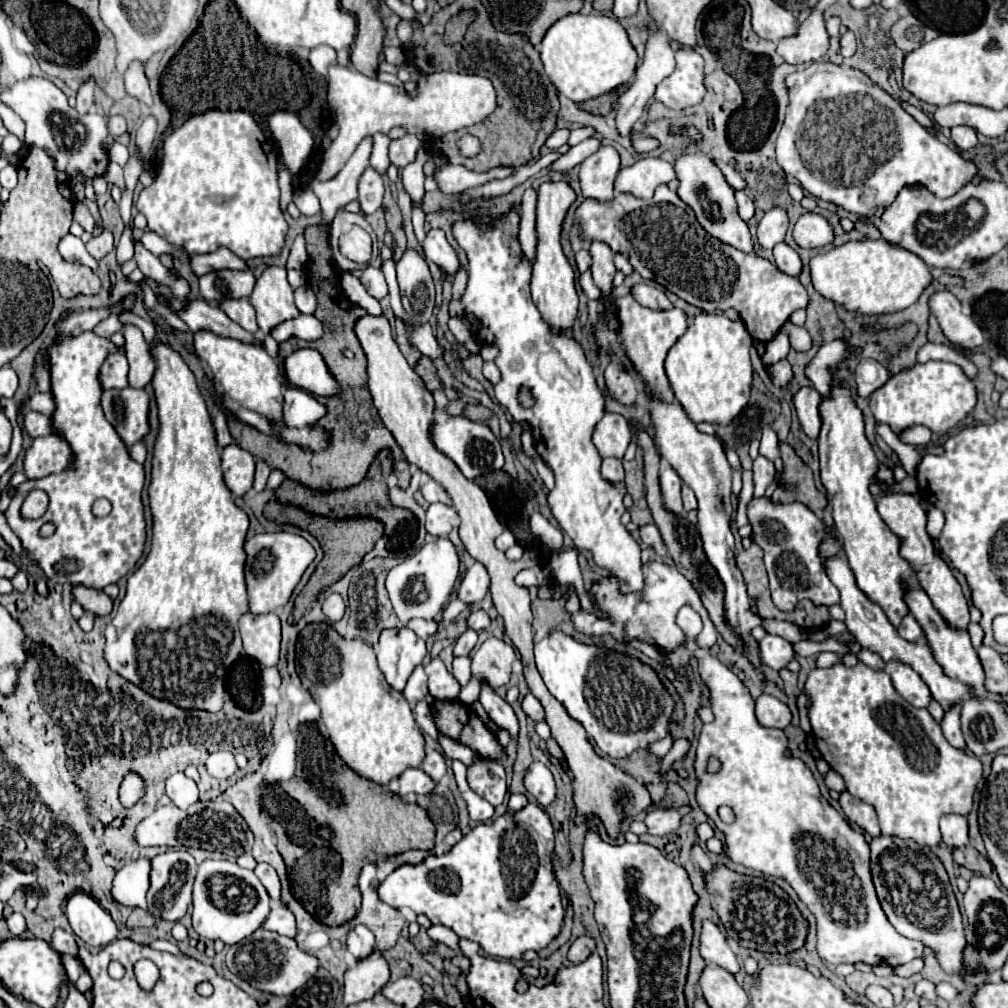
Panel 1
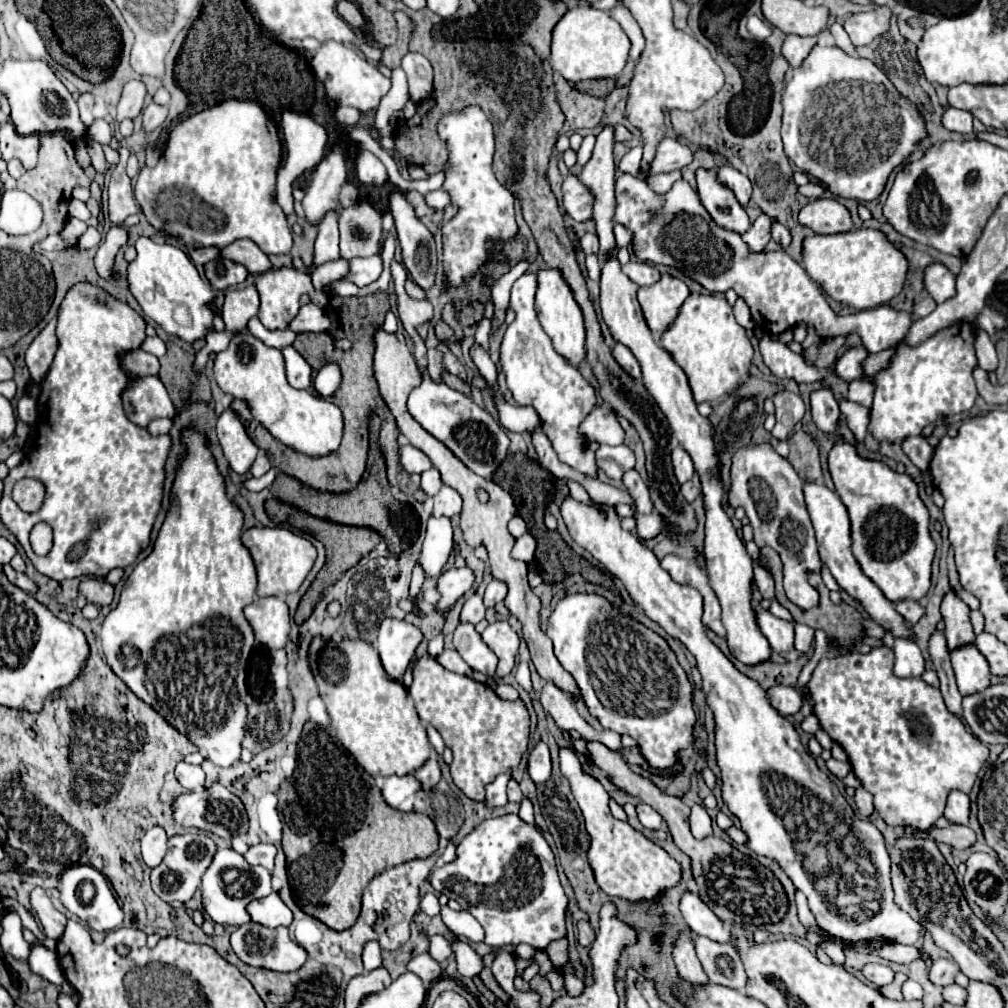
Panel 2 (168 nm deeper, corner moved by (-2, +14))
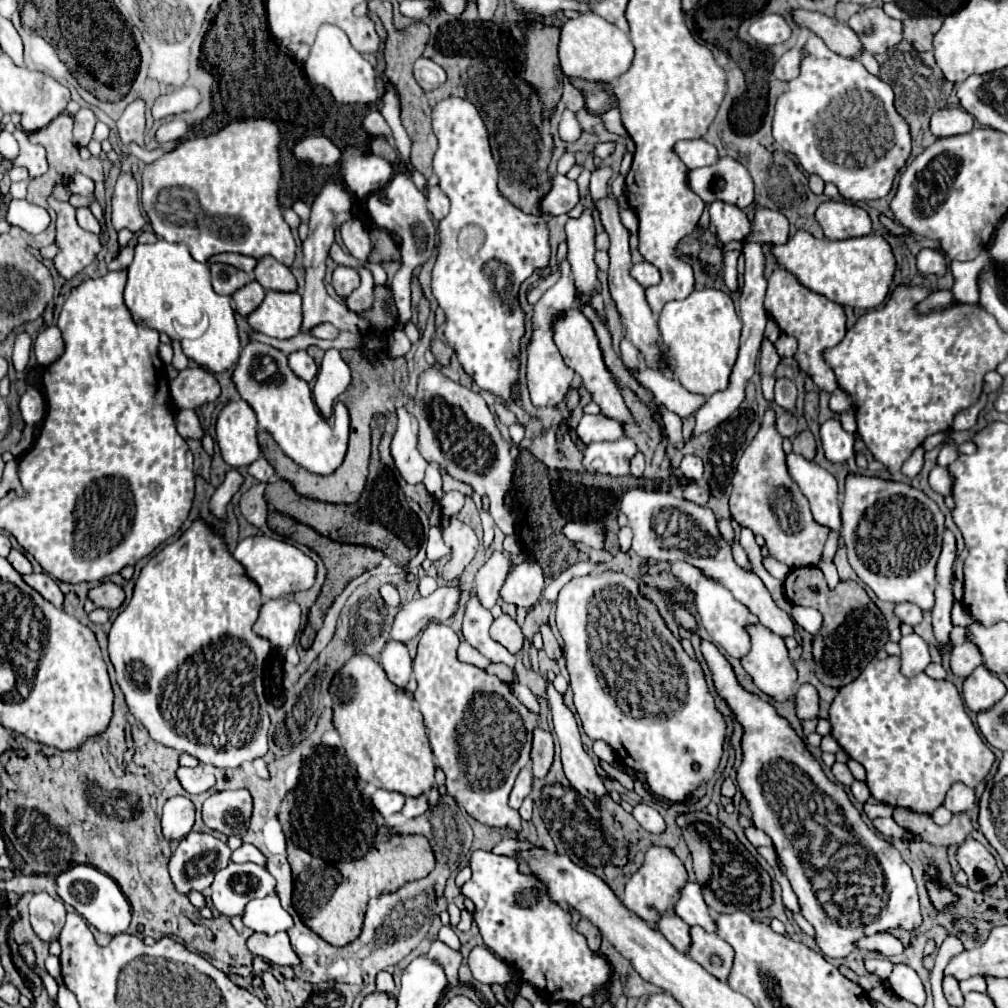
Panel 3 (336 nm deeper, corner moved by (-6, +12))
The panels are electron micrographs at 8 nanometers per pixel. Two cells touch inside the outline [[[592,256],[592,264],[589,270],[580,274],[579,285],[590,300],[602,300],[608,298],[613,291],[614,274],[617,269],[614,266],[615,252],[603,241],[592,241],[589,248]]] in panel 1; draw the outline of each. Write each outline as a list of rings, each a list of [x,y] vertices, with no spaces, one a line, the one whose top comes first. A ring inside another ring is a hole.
[[[592,241],[589,248],[590,255],[592,256],[592,264],[589,271],[592,274],[593,281],[596,286],[602,289],[604,298],[608,298],[613,291],[614,274],[617,269],[614,266],[615,252],[607,246],[603,241]]]
[[[589,270],[580,274],[579,285],[581,285],[583,292],[586,293],[585,295],[587,295],[590,300],[604,299],[602,289],[595,285],[592,274]]]

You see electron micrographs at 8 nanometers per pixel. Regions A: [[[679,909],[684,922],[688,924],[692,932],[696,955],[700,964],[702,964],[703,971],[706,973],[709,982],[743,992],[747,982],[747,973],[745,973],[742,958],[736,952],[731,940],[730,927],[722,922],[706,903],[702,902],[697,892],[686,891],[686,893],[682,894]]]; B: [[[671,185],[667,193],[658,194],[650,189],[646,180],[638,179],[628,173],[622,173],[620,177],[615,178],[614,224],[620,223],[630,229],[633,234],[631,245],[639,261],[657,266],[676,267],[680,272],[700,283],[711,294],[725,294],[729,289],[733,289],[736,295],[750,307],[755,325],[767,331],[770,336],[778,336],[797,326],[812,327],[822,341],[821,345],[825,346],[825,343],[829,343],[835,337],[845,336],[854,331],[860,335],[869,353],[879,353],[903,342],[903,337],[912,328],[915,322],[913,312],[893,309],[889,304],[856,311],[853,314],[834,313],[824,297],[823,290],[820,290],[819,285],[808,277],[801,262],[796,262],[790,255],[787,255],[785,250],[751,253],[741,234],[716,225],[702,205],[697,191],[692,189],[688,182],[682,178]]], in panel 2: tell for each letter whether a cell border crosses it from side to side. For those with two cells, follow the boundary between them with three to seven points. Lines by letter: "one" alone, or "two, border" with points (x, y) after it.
A: two, border (693, 935), (708, 936), (717, 942), (731, 941)
B: one

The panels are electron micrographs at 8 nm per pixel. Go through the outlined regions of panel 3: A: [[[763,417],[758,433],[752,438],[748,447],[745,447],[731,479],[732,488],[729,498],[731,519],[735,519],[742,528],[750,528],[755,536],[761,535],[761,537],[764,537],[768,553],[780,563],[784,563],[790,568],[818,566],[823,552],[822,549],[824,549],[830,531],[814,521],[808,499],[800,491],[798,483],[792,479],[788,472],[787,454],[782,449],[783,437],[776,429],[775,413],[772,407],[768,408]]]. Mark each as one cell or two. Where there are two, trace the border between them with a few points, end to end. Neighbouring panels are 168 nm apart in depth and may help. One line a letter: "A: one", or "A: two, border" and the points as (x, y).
A: one

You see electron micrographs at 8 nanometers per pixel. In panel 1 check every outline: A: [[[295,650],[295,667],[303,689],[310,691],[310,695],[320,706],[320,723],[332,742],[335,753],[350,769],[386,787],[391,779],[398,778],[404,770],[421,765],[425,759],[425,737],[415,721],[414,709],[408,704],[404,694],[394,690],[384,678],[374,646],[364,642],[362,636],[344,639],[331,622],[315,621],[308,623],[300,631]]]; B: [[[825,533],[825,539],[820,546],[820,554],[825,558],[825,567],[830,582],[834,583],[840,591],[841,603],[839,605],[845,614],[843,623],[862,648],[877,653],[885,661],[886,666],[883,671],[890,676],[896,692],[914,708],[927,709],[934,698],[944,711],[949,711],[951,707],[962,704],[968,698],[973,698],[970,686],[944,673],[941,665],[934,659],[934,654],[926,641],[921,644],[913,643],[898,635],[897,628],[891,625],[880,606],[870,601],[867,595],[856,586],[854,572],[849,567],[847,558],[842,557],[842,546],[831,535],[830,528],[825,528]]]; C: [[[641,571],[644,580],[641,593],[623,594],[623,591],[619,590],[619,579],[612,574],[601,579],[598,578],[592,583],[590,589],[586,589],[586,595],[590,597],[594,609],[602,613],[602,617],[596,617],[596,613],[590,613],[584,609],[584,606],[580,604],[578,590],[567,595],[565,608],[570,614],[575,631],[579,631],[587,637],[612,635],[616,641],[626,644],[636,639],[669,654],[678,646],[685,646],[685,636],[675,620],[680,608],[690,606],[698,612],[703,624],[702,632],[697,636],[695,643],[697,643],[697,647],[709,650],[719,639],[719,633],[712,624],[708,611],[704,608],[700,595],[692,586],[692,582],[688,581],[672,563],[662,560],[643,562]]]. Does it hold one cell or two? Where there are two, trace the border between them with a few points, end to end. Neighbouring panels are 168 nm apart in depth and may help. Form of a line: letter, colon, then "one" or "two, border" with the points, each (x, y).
A: one
B: two, border (885, 663), (890, 660), (897, 660), (907, 664), (921, 678), (931, 692), (932, 697)
C: one

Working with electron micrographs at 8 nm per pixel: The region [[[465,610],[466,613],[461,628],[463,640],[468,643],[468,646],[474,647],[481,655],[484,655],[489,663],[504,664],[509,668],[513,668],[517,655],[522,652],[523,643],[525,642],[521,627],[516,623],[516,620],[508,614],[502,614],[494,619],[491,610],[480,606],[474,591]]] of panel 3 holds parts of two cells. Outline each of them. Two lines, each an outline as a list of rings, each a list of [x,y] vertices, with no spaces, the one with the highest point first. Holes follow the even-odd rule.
[[[474,591],[465,610],[461,628],[463,640],[468,643],[468,646],[474,647],[481,655],[484,655],[489,663],[504,664],[513,668],[517,656],[512,655],[505,647],[500,646],[500,643],[490,637],[489,630],[494,618],[491,610],[480,606]]]
[[[502,614],[494,619],[489,635],[512,655],[517,656],[522,652],[525,637],[523,637],[521,627],[516,623],[516,620],[508,614]]]

